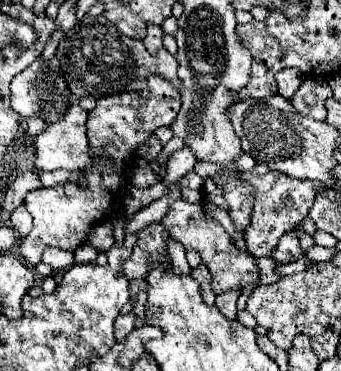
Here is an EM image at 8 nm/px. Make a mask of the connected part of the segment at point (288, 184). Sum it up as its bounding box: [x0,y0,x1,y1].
[240,165,314,257]

